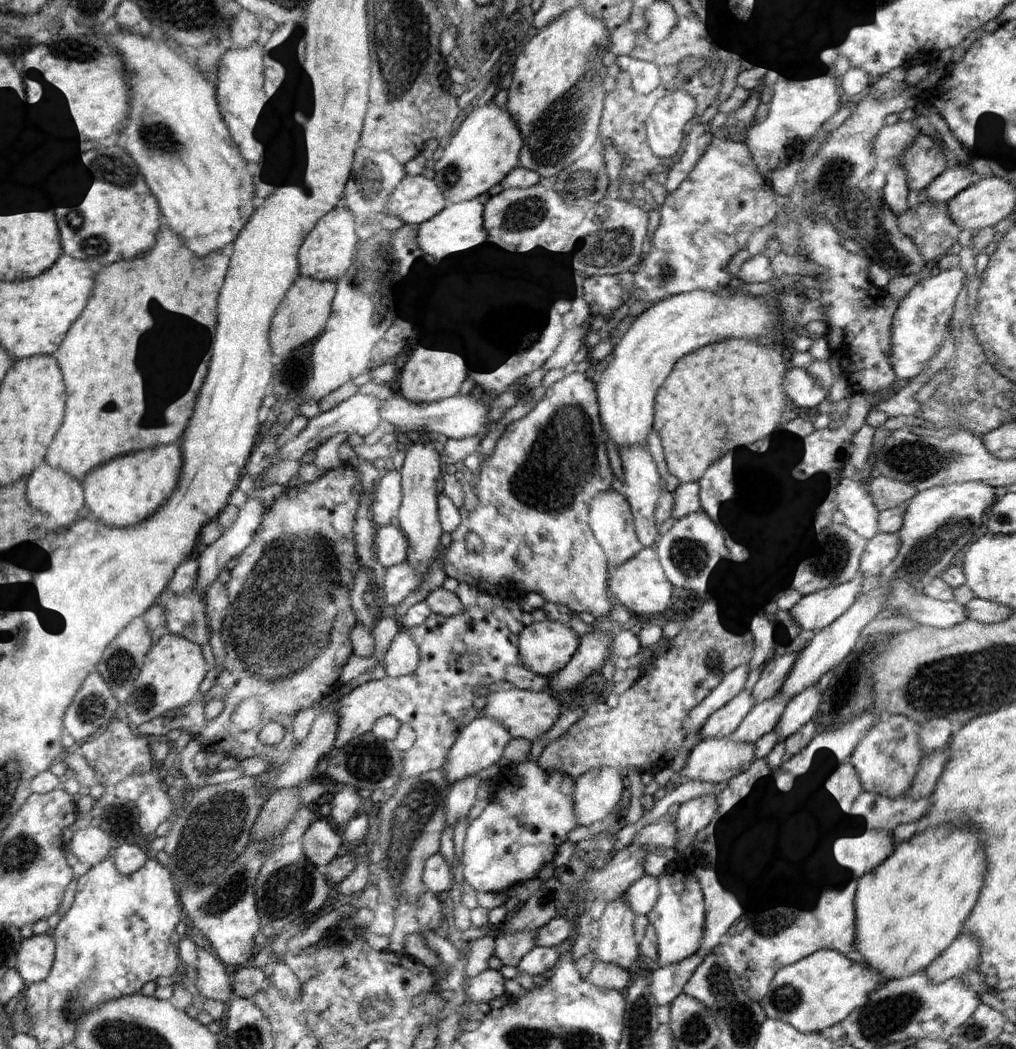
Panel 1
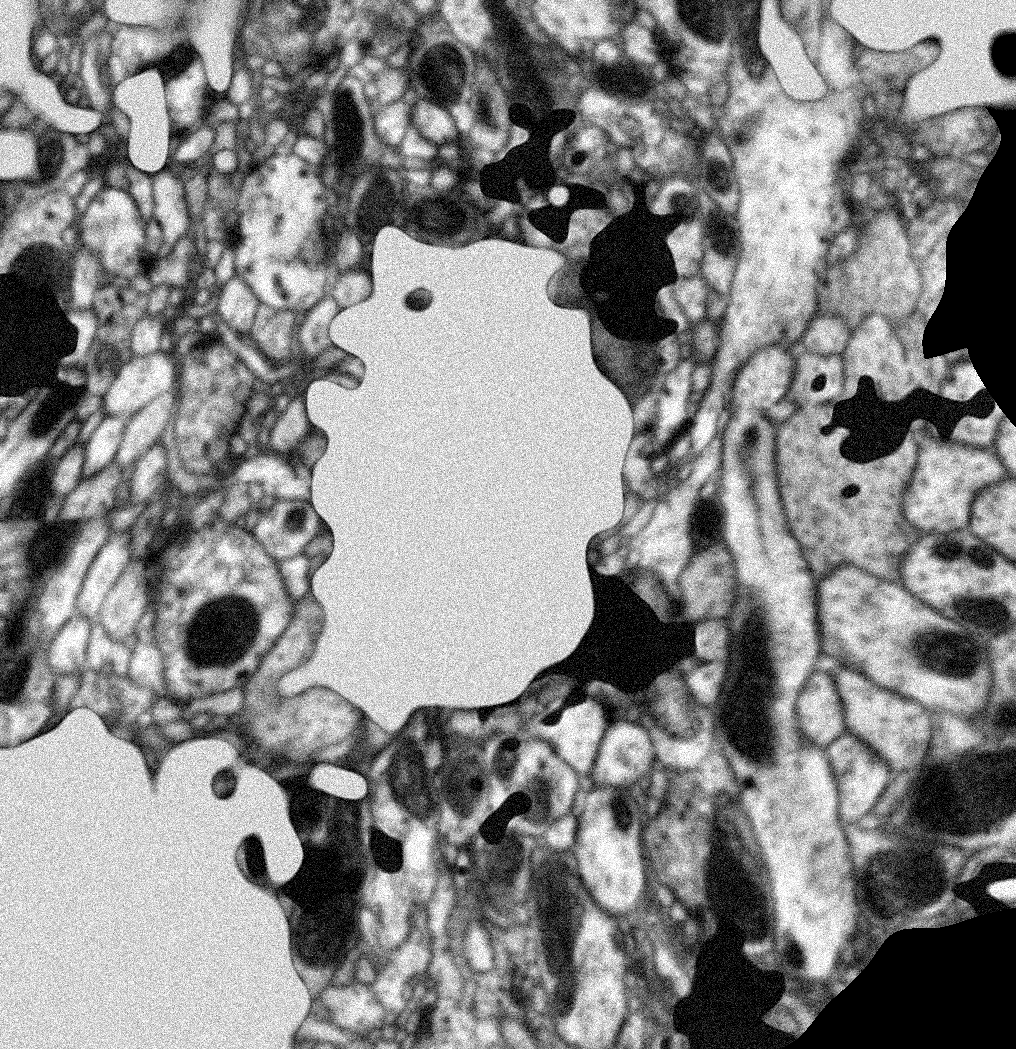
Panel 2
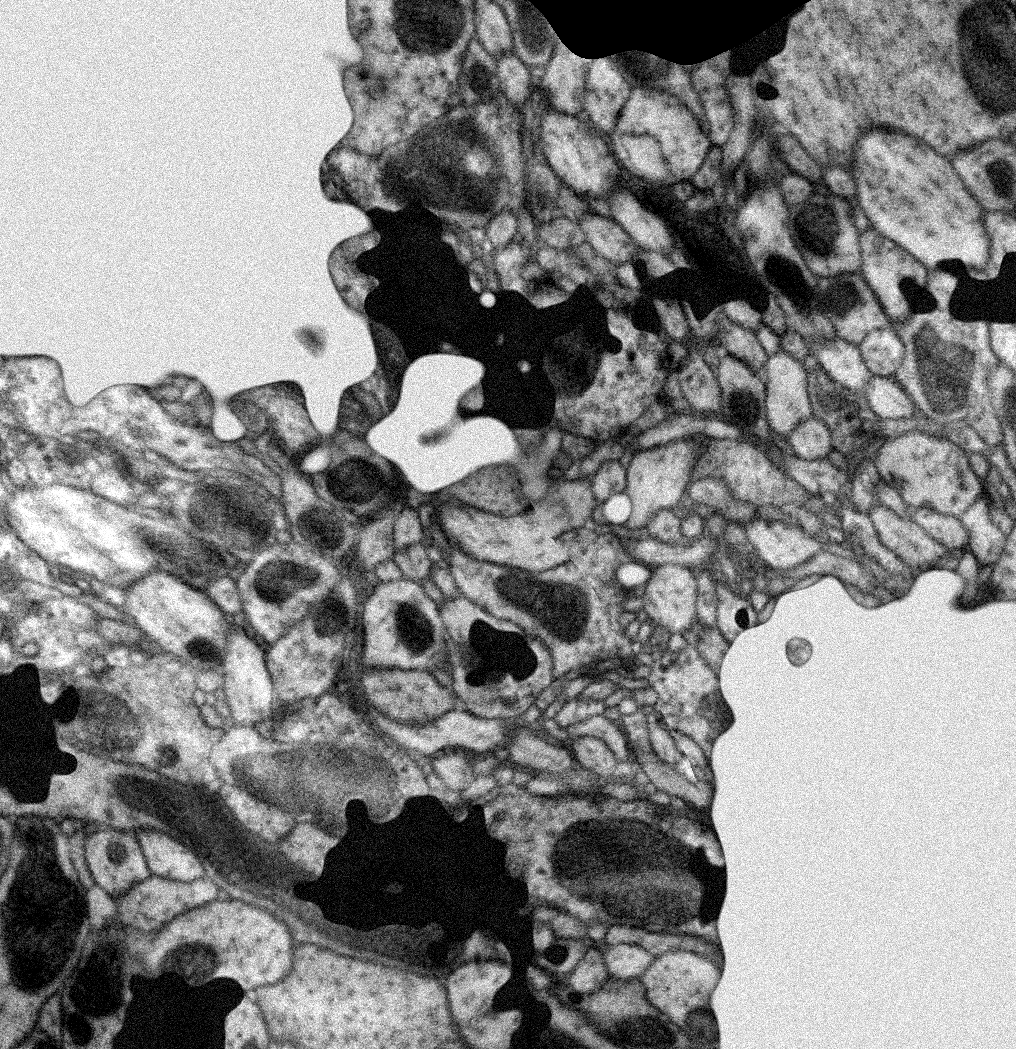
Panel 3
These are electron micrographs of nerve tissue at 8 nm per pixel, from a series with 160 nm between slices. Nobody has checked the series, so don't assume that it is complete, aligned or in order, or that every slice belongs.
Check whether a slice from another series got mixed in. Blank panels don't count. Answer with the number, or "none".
none

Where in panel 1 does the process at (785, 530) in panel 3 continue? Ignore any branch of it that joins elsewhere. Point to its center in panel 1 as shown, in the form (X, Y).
(598, 790)

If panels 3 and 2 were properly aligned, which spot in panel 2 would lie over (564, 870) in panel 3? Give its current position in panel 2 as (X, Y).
(640, 399)

